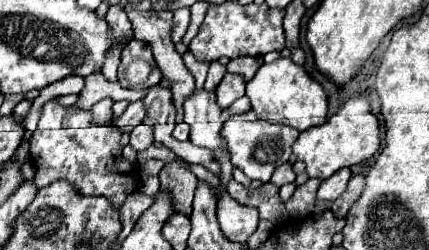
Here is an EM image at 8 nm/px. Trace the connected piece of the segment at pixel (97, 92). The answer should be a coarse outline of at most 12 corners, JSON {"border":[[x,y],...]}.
{"border":[[103,74],[85,78],[75,106],[89,110],[101,98],[141,100],[145,90],[121,88]]}

